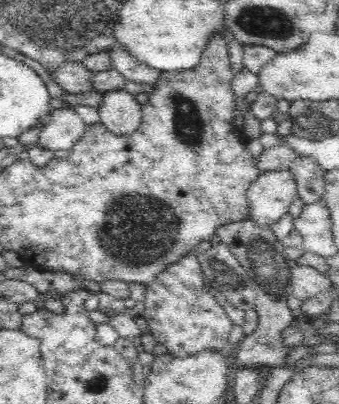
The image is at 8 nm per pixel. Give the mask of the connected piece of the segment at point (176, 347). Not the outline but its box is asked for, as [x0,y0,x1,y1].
[142,252,232,358]

